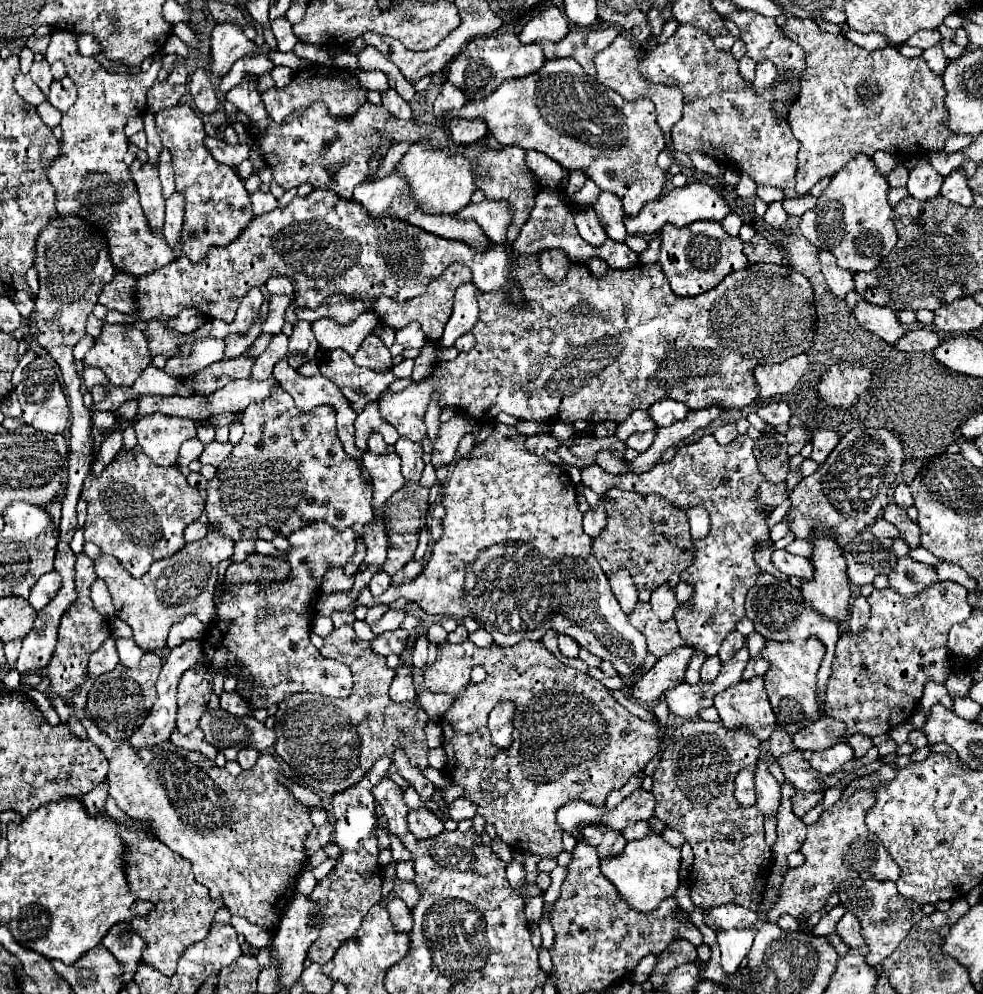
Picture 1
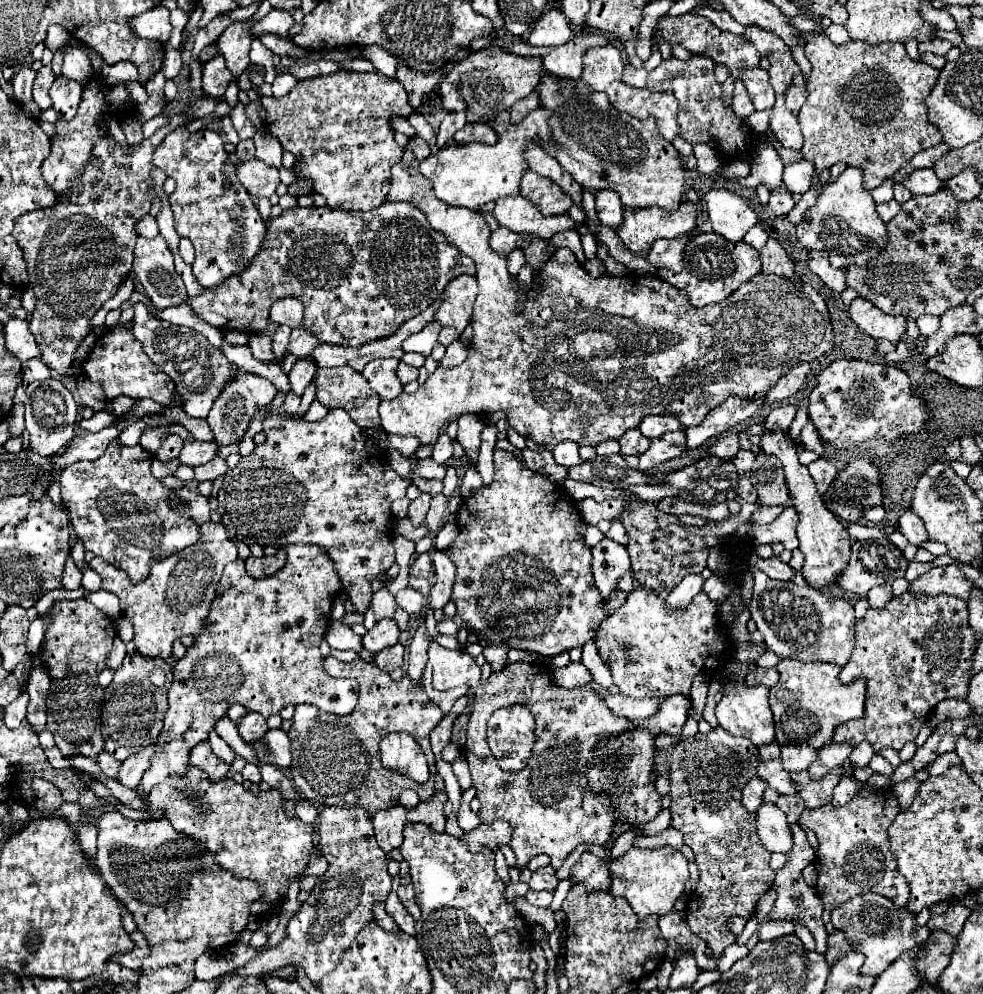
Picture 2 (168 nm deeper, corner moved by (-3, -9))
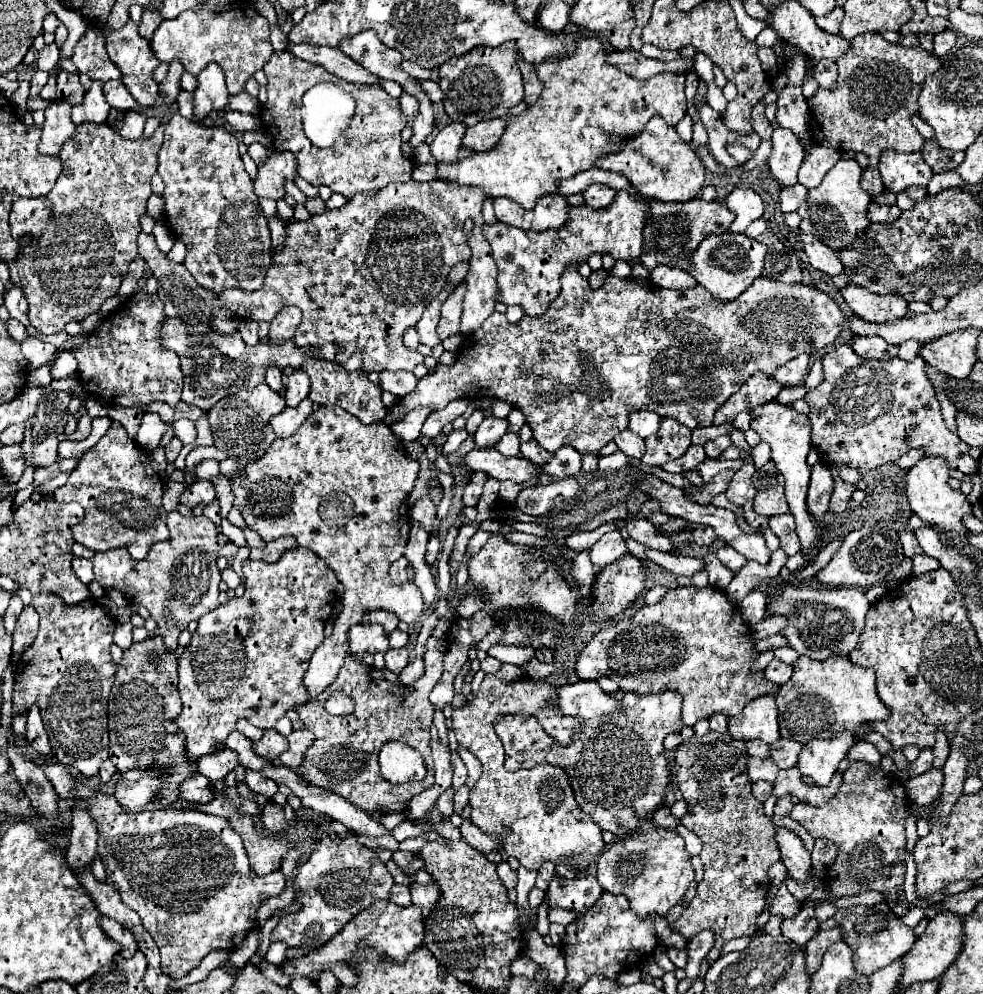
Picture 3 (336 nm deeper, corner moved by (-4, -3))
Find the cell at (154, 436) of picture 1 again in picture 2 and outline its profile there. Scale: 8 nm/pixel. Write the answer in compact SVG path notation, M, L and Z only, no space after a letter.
M167 436L165 442L163 442L163 446L155 452L155 456L157 456L159 460L167 462L167 460L177 458L179 452L181 452L181 448L183 448L183 440L181 440L179 436Z

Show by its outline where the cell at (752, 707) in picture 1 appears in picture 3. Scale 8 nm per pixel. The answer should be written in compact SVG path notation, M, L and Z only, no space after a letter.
M764 694L746 702L740 714L728 718L728 732L740 740L760 738L772 744L780 738L778 732L778 708L774 694Z

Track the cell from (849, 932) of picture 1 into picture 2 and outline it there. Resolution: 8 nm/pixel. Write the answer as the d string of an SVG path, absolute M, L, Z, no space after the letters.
M833 932L827 936L827 952L825 952L825 962L829 966L833 966L837 962L837 958L841 958L845 952L849 952L853 948L849 948L849 942L845 940L845 936L841 936L841 932Z

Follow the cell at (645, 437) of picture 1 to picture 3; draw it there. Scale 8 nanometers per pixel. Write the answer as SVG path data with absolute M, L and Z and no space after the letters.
M662 418L660 430L646 438L646 454L640 458L646 466L662 466L680 458L690 446L690 428L672 418Z

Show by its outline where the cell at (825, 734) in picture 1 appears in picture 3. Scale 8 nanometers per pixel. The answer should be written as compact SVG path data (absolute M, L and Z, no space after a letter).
M780 738L778 742L774 742L770 746L770 758L778 764L778 768L792 768L798 764L798 754L802 750L802 744L800 742L794 742L794 740L786 740L786 738Z

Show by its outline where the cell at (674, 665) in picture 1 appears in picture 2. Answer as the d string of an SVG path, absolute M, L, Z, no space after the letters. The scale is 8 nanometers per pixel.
M605 694L603 696L607 708L619 716L619 718L627 718L627 720L639 720L639 718L649 718L653 716L653 712L657 712L657 704L663 698L657 700L629 700L621 694Z

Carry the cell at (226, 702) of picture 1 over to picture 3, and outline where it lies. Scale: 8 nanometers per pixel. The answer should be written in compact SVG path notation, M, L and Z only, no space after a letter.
M274 728L270 730L264 730L262 738L258 742L252 742L252 750L258 754L258 756L264 756L264 758L270 758L270 760L276 760L280 752L284 752L288 748L288 742L282 734L278 734Z

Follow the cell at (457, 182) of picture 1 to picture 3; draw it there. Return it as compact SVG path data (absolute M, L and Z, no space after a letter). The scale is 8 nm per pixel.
M584 38L578 42L578 48L568 58L554 58L552 62L538 64L538 78L544 80L544 90L538 98L538 102L526 112L514 116L500 142L486 152L468 152L462 160L456 160L452 164L438 162L436 164L436 176L446 182L456 182L460 186L474 186L480 188L484 194L498 198L510 198L524 206L526 210L534 208L536 200L544 194L556 192L556 182L562 178L570 178L582 170L592 168L594 160L598 156L610 154L618 150L618 142L622 138L628 138L630 134L638 134L638 130L644 128L644 124L654 116L660 114L668 126L676 126L684 114L686 114L686 96L684 96L684 76L682 74L658 74L656 78L648 80L636 80L618 70L616 66L610 66L606 62L608 52L604 50L602 42L598 38Z

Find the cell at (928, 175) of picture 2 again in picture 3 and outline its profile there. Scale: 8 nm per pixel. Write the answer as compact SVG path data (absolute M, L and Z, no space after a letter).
M886 150L880 156L880 174L886 190L902 192L908 186L928 186L932 178L930 166L924 162L922 154L900 154L894 150Z

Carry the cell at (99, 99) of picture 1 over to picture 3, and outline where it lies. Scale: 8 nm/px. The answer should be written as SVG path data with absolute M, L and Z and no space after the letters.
M52 104L44 114L46 122L42 126L42 138L38 144L38 150L46 156L58 156L62 150L62 144L68 142L74 136L76 124L70 118L72 106L64 104Z

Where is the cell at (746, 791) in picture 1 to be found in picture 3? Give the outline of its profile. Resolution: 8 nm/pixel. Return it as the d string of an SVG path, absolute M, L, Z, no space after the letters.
M754 782L752 784L752 794L754 794L754 798L758 798L758 802L766 802L768 798L770 798L770 794L772 794L772 784L770 782Z

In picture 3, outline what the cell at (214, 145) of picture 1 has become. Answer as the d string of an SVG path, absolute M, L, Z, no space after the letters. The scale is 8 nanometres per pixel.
M274 150L262 164L258 164L258 174L252 180L256 196L280 200L284 196L282 180L294 180L296 160L290 152Z

